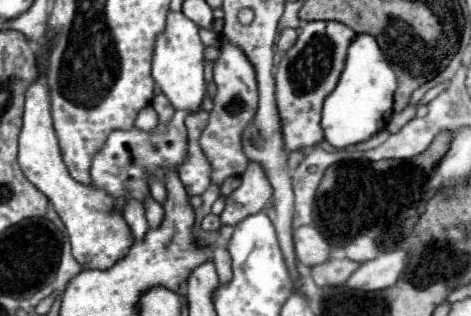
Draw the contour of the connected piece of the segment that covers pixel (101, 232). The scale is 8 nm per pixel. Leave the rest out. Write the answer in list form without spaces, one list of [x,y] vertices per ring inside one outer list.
[[[47,29],[45,33],[47,43],[41,53],[37,53],[37,67],[41,69],[39,77],[31,81],[29,89],[25,91],[25,113],[23,113],[23,127],[19,133],[19,165],[23,175],[51,201],[55,207],[57,215],[67,227],[71,247],[73,247],[73,257],[81,263],[81,267],[91,269],[91,267],[111,267],[117,259],[127,255],[131,245],[135,243],[135,237],[115,207],[115,199],[105,193],[103,189],[97,187],[85,187],[71,179],[63,157],[59,149],[59,139],[53,127],[53,117],[51,117],[51,95],[49,95],[49,85],[45,77],[45,69],[49,65],[49,53],[51,53],[51,39],[53,31]]]

